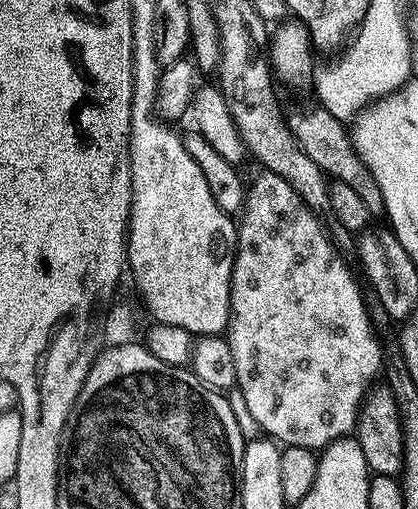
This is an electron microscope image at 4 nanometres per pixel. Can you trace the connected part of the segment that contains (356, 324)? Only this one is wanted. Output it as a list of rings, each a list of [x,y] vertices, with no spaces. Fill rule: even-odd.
[[[261,171],[259,173],[258,177],[253,182],[250,180],[247,185],[245,204],[239,217],[237,231],[237,257],[233,260],[233,286],[231,287],[227,340],[231,347],[231,355],[235,359],[236,388],[241,389],[241,397],[245,400],[245,409],[249,412],[250,419],[255,424],[261,425],[260,432],[262,434],[268,435],[282,446],[298,445],[320,451],[332,441],[350,436],[354,432],[357,411],[362,398],[366,395],[367,386],[374,380],[372,377],[376,373],[378,376],[379,370],[382,368],[383,345],[382,342],[377,342],[377,337],[373,334],[375,326],[369,320],[369,312],[365,309],[363,289],[353,282],[352,271],[345,266],[344,259],[333,250],[333,245],[329,242],[324,227],[321,226],[322,218],[305,205],[303,199],[292,189],[286,179],[271,172]]]

